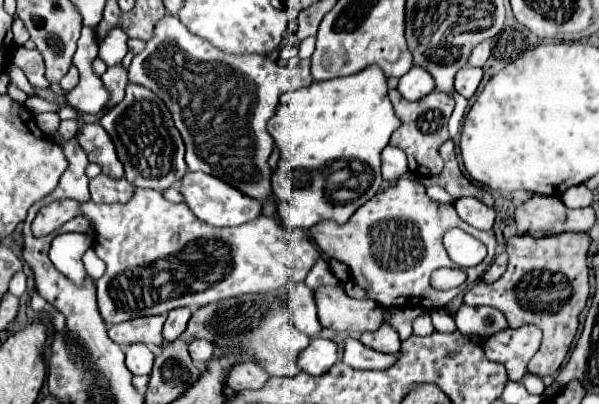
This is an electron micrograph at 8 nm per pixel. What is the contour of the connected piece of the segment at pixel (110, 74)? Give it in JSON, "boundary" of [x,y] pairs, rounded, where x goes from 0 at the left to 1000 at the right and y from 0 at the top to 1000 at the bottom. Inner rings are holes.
{"boundary":[[[204,158],[187,163],[187,168],[180,168],[174,178],[170,203],[174,203],[174,213],[177,213],[180,233],[184,233],[180,267],[177,267],[177,272],[184,272],[187,262],[194,262],[197,252],[204,252],[204,243],[207,243],[207,218],[214,208],[214,178],[204,168]]]}

